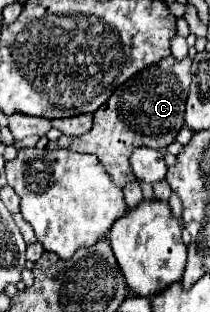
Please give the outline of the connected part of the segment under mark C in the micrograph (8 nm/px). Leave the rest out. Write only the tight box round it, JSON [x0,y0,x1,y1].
[48,55,190,187]

